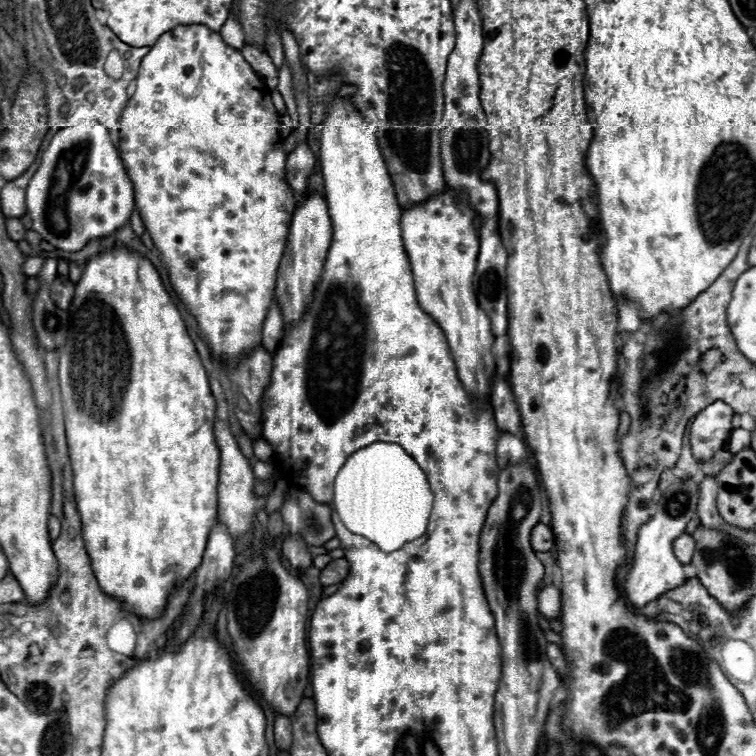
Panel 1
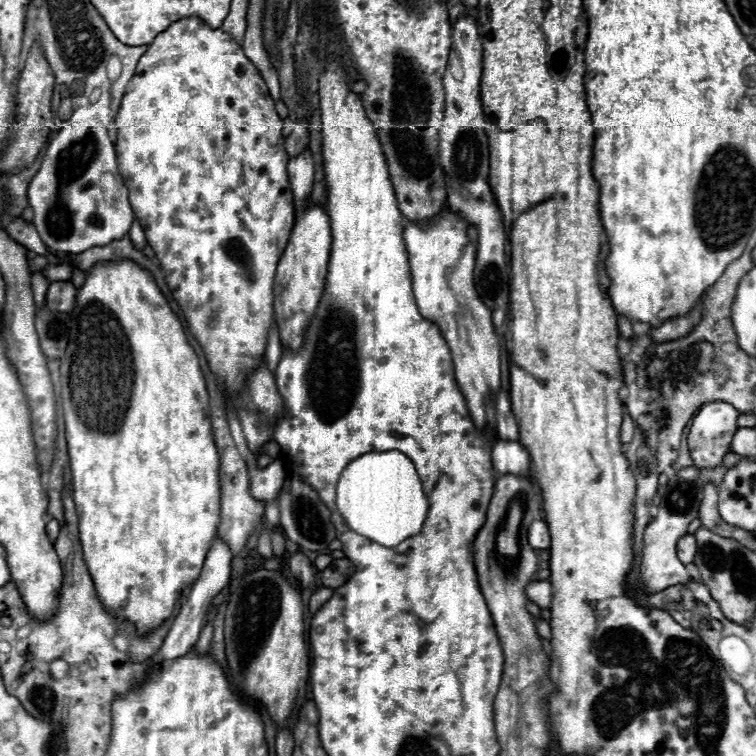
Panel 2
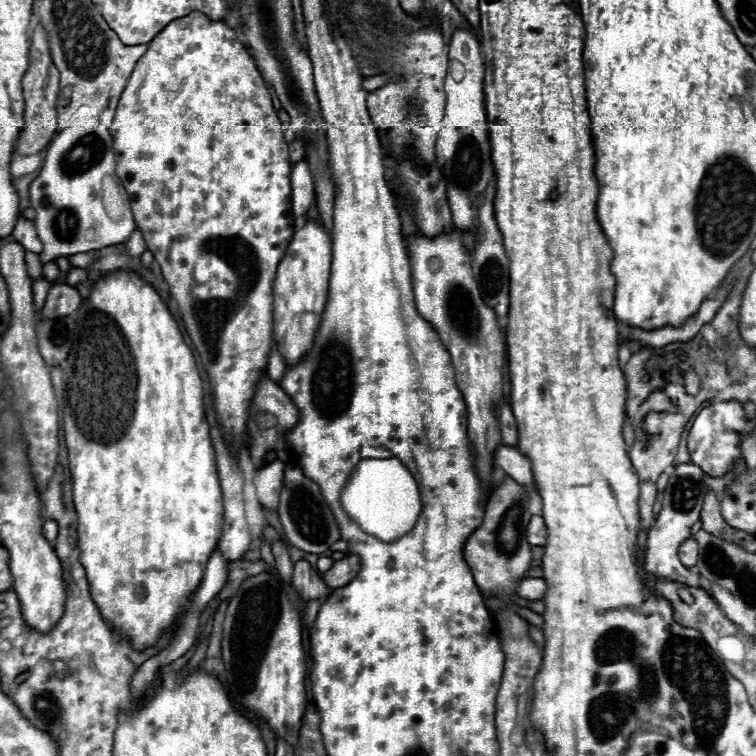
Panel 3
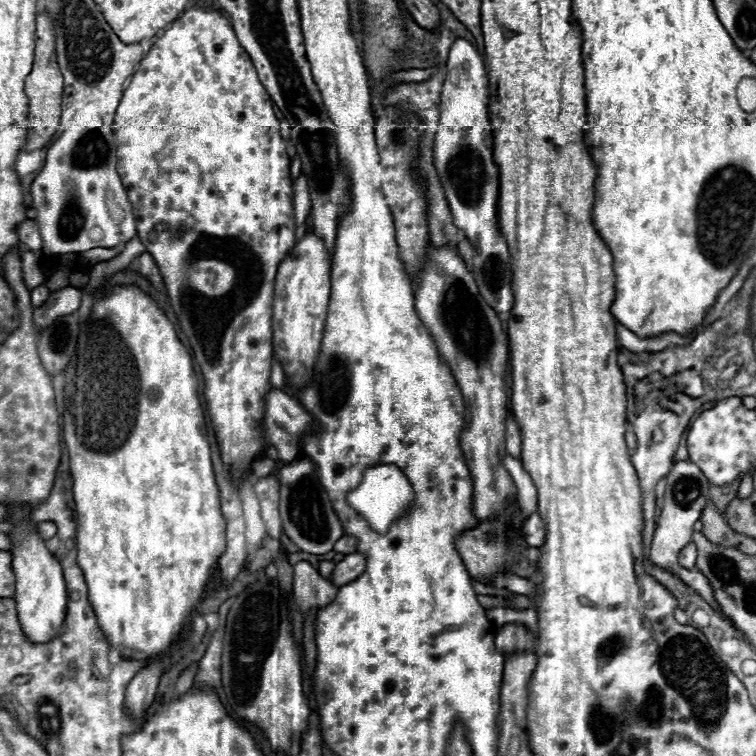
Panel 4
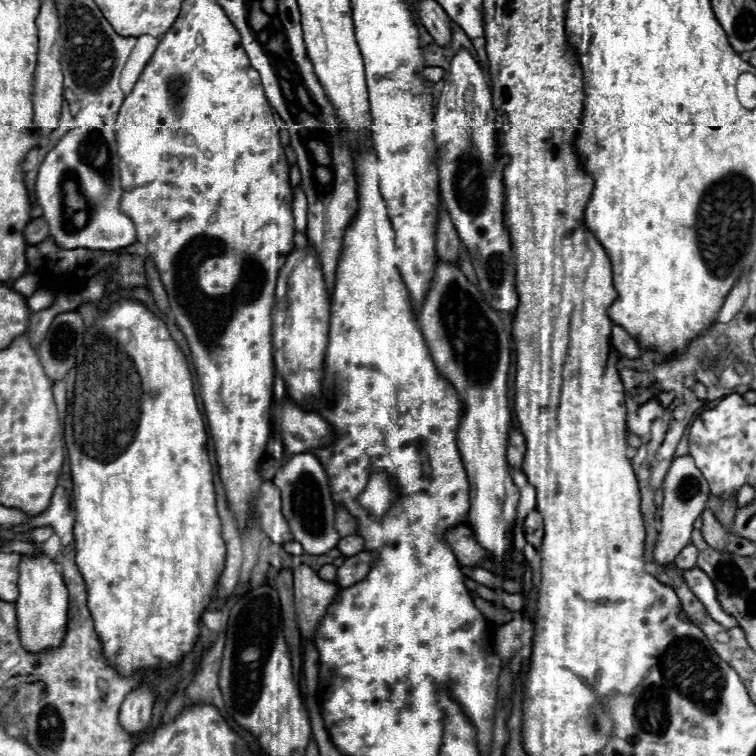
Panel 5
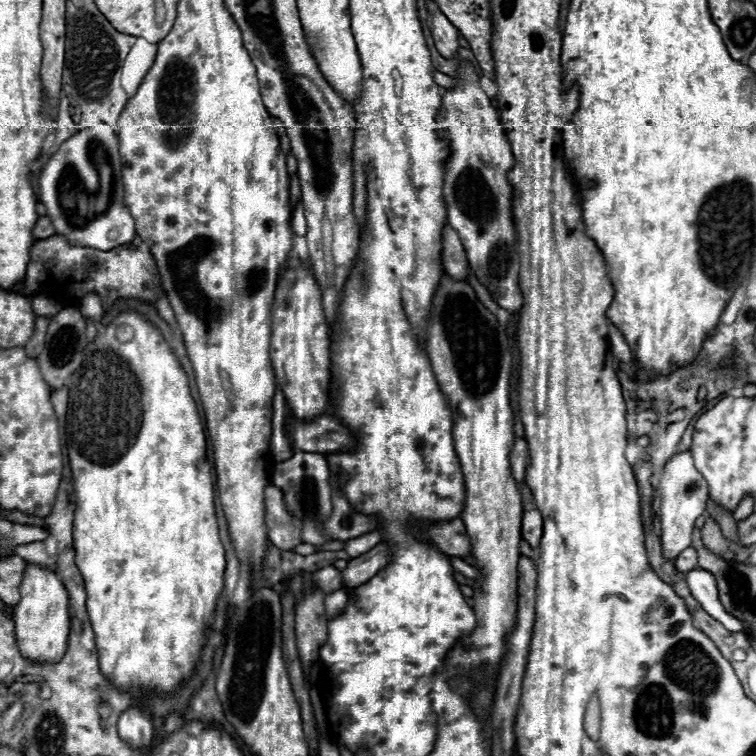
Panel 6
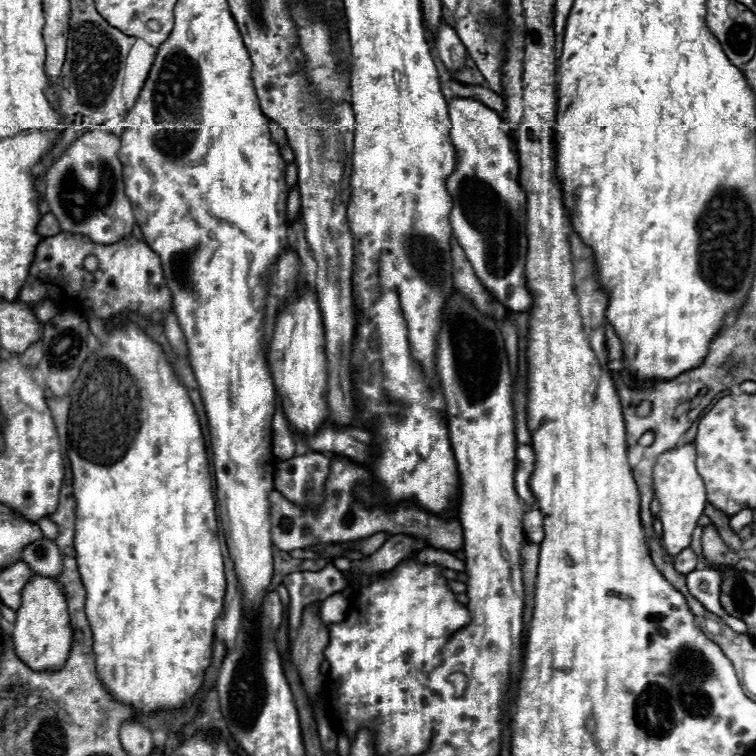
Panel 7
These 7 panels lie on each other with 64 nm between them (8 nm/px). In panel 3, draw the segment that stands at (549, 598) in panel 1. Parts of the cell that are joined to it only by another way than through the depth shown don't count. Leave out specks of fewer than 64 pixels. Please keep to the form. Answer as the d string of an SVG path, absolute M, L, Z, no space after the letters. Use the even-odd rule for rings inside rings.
M524 578L516 584L516 592L526 600L542 600L546 592L546 584L542 578Z

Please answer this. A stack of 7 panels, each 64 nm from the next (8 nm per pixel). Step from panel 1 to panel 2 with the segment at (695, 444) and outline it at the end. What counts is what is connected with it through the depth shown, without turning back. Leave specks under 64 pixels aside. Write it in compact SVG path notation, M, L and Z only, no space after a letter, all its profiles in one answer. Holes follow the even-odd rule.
M710 402L694 416L688 446L698 468L718 468L726 454L732 452L732 438L736 434L740 412L728 402Z

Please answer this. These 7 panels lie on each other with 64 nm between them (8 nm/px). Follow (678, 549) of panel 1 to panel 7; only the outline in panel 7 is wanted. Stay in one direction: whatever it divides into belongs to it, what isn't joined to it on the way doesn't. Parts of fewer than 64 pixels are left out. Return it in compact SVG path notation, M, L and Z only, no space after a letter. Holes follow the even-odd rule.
M690 548L682 550L682 552L674 558L674 568L676 568L680 574L688 574L688 572L696 570L696 564L698 564L696 554L694 554Z

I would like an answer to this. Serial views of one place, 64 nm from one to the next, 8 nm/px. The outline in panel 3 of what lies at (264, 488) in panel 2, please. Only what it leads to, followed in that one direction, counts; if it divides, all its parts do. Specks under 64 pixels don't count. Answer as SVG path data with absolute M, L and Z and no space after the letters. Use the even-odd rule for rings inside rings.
M270 462L266 468L254 474L254 486L258 500L264 510L276 510L278 494L280 494L280 478L284 478L284 462Z

